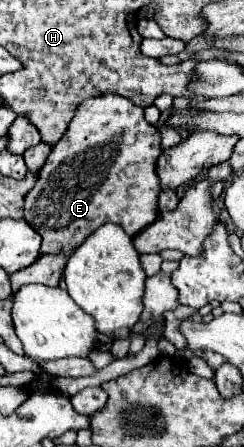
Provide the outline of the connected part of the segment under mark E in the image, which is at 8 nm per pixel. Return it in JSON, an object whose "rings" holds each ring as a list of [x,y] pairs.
{"rings":[[[102,94],[102,96],[94,96],[94,98],[84,100],[84,102],[78,106],[78,110],[76,110],[76,114],[74,114],[74,118],[72,118],[72,122],[70,122],[66,134],[58,140],[58,144],[56,144],[54,150],[50,152],[46,164],[42,166],[42,170],[40,170],[40,174],[38,174],[38,180],[36,180],[36,186],[26,194],[26,200],[24,200],[24,220],[42,236],[42,254],[52,254],[52,252],[58,254],[58,252],[60,252],[60,254],[66,254],[66,256],[70,258],[70,256],[74,254],[74,250],[76,250],[94,230],[98,230],[102,224],[108,224],[108,222],[122,226],[122,230],[124,230],[128,236],[136,236],[136,234],[142,232],[146,226],[150,226],[150,224],[160,216],[160,210],[158,210],[160,178],[158,178],[158,174],[156,174],[156,160],[158,160],[158,156],[160,156],[160,134],[158,134],[158,130],[156,130],[152,124],[148,124],[148,122],[144,120],[144,108],[136,106],[132,100],[128,100],[128,98],[124,98],[124,96],[118,96],[118,94]]]}

